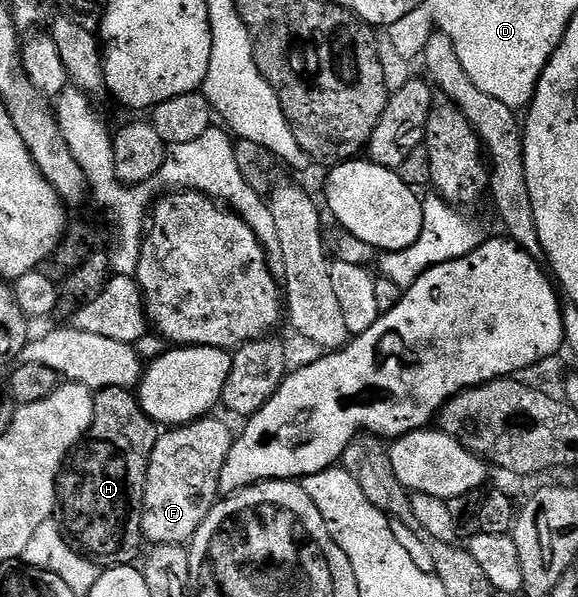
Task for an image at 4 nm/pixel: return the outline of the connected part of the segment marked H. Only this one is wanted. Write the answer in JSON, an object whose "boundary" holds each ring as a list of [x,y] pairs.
{"boundary":[[[110,386],[95,394],[89,438],[103,446],[80,444],[68,457],[59,475],[57,514],[68,539],[100,567],[130,566],[140,561],[139,553],[145,547],[143,493],[147,491],[147,469],[160,433],[160,427],[143,411],[138,397],[128,387]]]}

